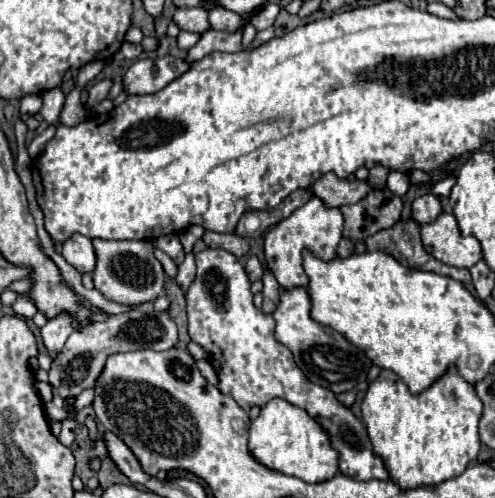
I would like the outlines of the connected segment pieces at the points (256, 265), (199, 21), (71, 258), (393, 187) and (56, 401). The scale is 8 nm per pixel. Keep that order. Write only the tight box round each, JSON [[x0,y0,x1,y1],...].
[[245,256,261,282],[173,8,211,34],[63,234,97,274],[387,170,411,196],[45,390,67,420]]

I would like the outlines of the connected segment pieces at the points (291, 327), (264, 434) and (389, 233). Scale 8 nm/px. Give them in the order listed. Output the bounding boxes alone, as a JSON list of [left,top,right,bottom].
[[273,286,371,394],[249,398,339,482],[365,218,479,298]]

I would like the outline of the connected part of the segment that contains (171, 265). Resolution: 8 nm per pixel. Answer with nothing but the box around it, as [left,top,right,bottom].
[155,250,177,278]

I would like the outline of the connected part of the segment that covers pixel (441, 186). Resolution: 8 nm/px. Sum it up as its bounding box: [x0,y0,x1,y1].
[431,176,455,196]

